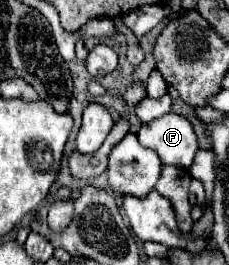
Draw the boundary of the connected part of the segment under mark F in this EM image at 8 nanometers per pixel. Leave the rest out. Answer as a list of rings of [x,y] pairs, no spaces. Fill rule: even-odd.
[[[165,114],[153,122],[141,124],[139,142],[159,154],[163,164],[189,168],[199,150],[197,134],[191,122],[179,114]]]

